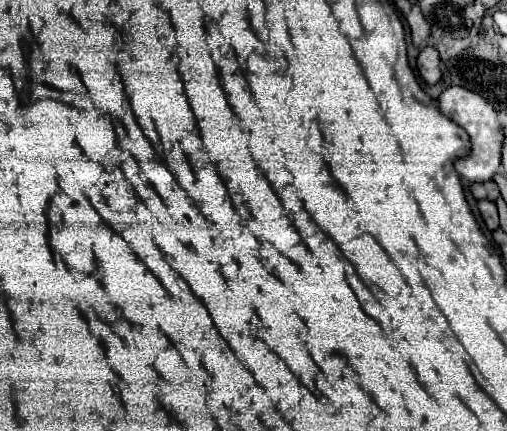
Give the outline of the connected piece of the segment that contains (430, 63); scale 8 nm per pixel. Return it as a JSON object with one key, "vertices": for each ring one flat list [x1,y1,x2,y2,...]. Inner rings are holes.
{"vertices":[[425,47,417,55,417,71,421,79,429,85,437,83,441,79,441,69,439,69,439,53,433,47]]}

